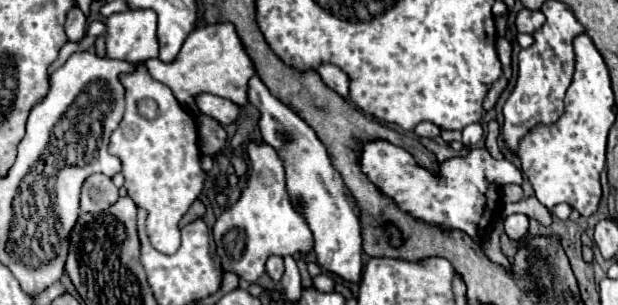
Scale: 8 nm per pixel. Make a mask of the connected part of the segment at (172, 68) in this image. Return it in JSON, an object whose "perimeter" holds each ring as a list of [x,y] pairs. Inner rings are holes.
{"perimeter":[[[212,24],[196,28],[184,42],[182,50],[178,52],[174,62],[162,62],[158,58],[150,58],[144,62],[148,74],[156,80],[166,84],[176,100],[192,114],[198,114],[196,98],[200,94],[216,94],[222,98],[232,100],[240,108],[246,108],[246,82],[254,76],[252,60],[248,58],[236,30],[232,24]]]}

